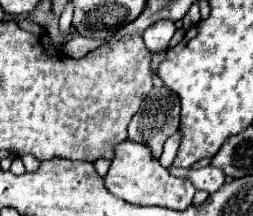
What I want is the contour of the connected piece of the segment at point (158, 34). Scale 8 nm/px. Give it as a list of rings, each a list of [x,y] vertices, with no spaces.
[[[161,20],[143,32],[143,42],[151,52],[161,52],[167,48],[173,34],[175,34],[175,24],[171,20]]]

